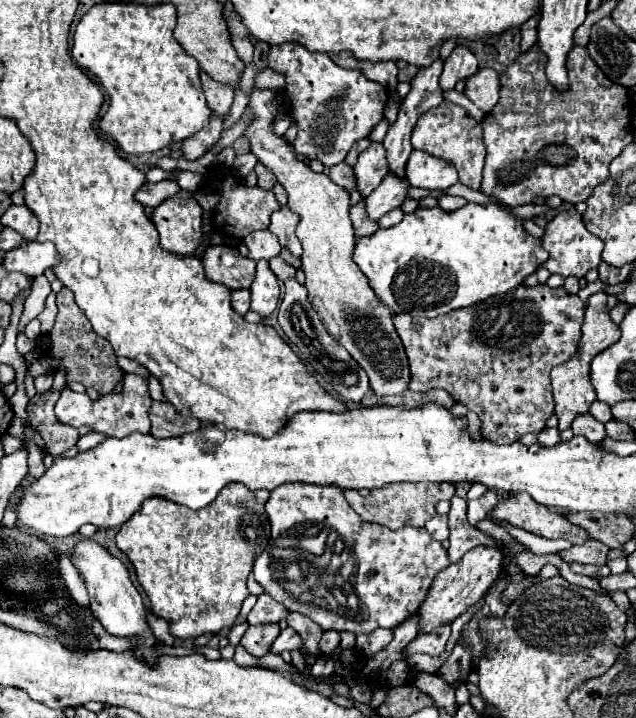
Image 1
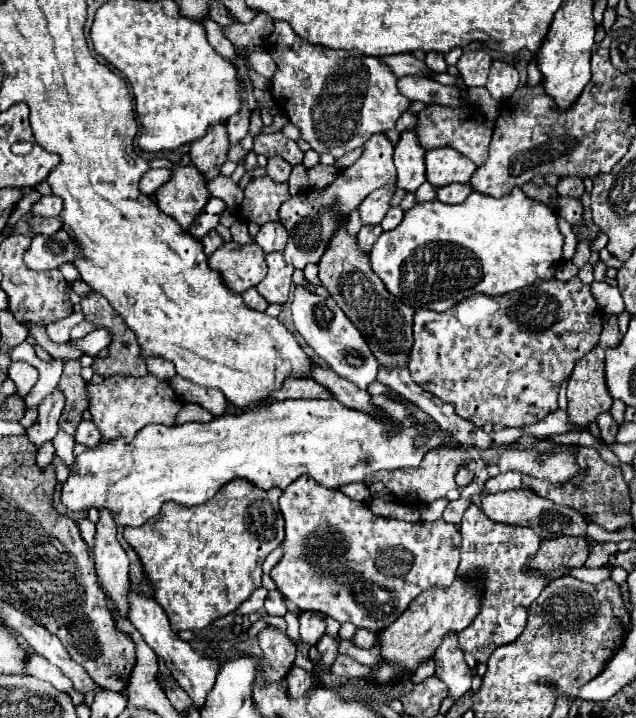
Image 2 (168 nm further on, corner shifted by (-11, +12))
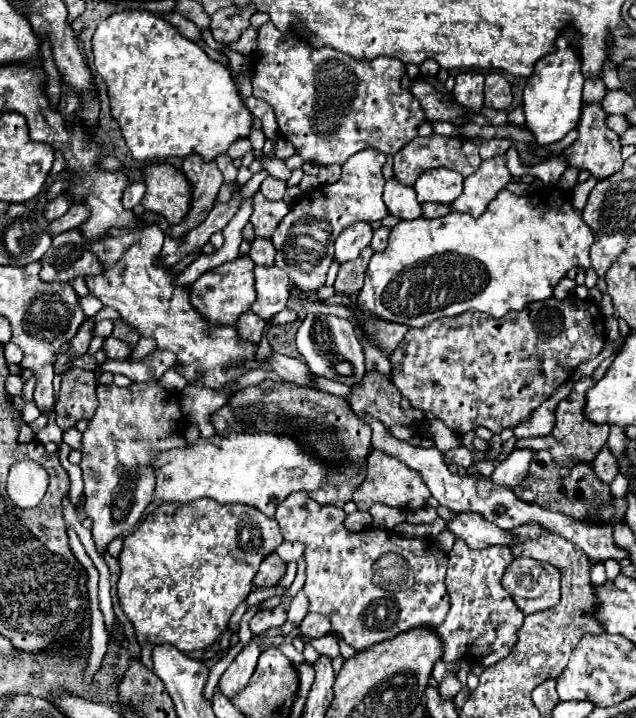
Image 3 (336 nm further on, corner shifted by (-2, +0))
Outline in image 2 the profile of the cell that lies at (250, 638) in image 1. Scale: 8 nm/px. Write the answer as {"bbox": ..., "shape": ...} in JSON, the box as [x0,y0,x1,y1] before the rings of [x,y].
{"bbox":[258,626,296,680],"shape":[[[274,626],[264,628],[258,634],[260,640],[260,648],[262,648],[262,664],[264,664],[264,676],[268,676],[268,680],[284,680],[286,674],[280,674],[282,670],[288,670],[294,666],[294,658],[296,658],[296,646],[294,642],[280,632]]]}

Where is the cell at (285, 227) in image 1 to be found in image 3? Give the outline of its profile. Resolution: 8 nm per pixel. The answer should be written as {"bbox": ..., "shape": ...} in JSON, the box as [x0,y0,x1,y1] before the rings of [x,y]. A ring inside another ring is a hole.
{"bbox":[271,148,389,290],"shape":[[[365,148],[357,152],[355,156],[351,156],[351,160],[347,160],[347,164],[343,164],[343,174],[339,182],[323,185],[314,192],[314,196],[313,190],[308,191],[305,197],[300,198],[308,198],[312,201],[311,206],[303,202],[295,202],[289,214],[279,222],[275,234],[271,236],[273,246],[277,250],[275,266],[285,270],[287,276],[293,280],[293,284],[297,284],[301,290],[319,290],[325,284],[325,274],[333,260],[335,238],[347,226],[359,220],[375,222],[389,214],[381,198],[383,184],[385,184],[385,178],[381,174],[383,164],[385,164],[385,154],[375,148]],[[319,224],[321,224],[321,244],[315,238],[311,238],[311,232],[317,230]]]}

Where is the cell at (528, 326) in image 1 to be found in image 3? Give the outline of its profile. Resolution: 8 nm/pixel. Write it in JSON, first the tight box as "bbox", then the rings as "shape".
{"bbox":[389,296,605,434],"shape":[[[569,296],[565,300],[555,300],[555,298],[547,298],[547,300],[539,300],[539,302],[531,302],[527,304],[527,308],[523,310],[511,310],[507,312],[507,316],[503,318],[491,318],[483,312],[463,312],[455,318],[447,318],[447,320],[435,320],[431,322],[429,326],[425,328],[409,328],[405,338],[401,340],[397,352],[393,352],[389,356],[391,360],[391,366],[393,366],[393,384],[399,388],[399,392],[411,402],[413,408],[419,408],[419,410],[427,410],[427,412],[433,412],[439,420],[445,422],[445,426],[449,426],[451,430],[455,430],[457,434],[467,434],[469,430],[475,430],[479,426],[485,426],[489,428],[493,434],[499,434],[503,432],[505,428],[515,428],[523,422],[527,422],[531,418],[531,414],[555,392],[557,386],[561,386],[565,380],[569,380],[571,372],[585,360],[589,358],[595,358],[601,348],[605,344],[605,326],[603,326],[603,316],[601,312],[597,310],[595,304],[587,302],[587,300],[581,300],[577,296]]]}

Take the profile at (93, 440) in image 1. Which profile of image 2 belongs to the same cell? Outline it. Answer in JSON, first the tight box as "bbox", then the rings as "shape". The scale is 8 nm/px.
{"bbox":[76,420,100,448],"shape":[[[82,420],[80,426],[78,426],[78,430],[76,430],[76,442],[84,444],[88,448],[94,448],[98,444],[98,440],[100,440],[100,432],[98,432],[96,424]]]}

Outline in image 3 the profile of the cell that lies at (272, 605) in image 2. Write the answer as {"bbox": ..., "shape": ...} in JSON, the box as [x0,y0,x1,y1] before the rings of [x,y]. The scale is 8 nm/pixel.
{"bbox":[251,608,285,634],"shape":[[[271,608],[271,610],[263,610],[259,614],[255,614],[251,618],[251,630],[253,634],[259,634],[259,632],[265,632],[267,628],[273,628],[273,626],[281,626],[285,622],[285,612],[283,608]]]}

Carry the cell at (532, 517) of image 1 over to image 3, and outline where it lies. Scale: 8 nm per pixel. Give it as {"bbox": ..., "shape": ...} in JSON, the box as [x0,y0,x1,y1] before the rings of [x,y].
{"bbox":[449,512,515,548],"shape":[[[459,512],[449,524],[449,530],[457,538],[463,538],[469,544],[469,548],[487,548],[493,544],[515,542],[513,530],[497,528],[489,520],[483,520],[483,516],[477,512]]]}

